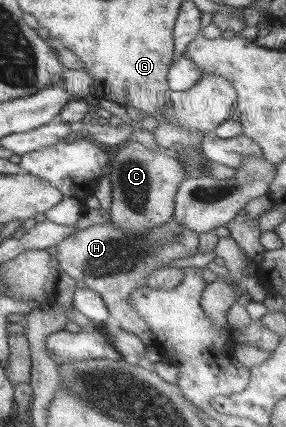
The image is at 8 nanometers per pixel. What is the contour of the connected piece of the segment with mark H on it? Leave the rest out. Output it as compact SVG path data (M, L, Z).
M171 220L146 234L124 234L111 222L97 224L59 242L55 258L61 272L66 272L75 281L82 280L85 286L96 292L108 308L109 315L118 320L124 331L138 336L147 346L154 345L154 336L147 323L130 305L130 296L137 288L146 287L145 278L153 271L176 258L197 254L198 234Z

